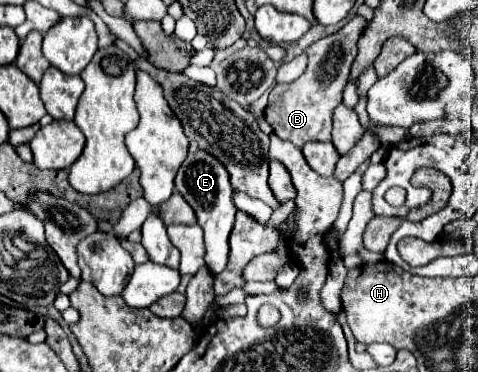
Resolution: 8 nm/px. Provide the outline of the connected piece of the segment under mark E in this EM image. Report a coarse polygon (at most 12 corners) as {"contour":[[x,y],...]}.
{"contour":[[206,151],[174,183],[204,229],[212,275],[228,263],[236,207],[228,171]]}

